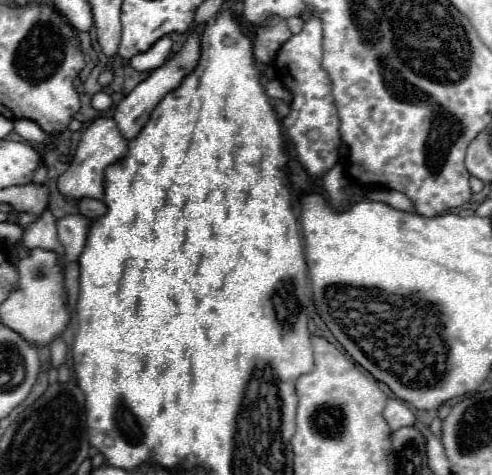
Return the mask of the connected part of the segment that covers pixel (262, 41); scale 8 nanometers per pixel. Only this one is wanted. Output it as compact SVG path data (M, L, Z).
M273 17L263 27L257 29L255 41L255 59L259 65L267 65L273 55L279 51L279 47L291 37L291 31L287 29L287 21Z

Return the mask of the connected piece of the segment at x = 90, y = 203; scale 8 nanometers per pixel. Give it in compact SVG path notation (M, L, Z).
M81 199L79 201L79 213L85 215L85 217L89 217L89 219L93 219L93 221L99 219L105 211L107 211L107 207L99 199Z

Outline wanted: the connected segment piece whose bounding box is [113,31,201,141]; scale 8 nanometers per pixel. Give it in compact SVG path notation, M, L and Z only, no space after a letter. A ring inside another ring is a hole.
M193 31L193 33L187 37L187 41L183 43L181 51L175 53L173 59L169 59L169 61L167 61L165 65L161 65L159 69L151 71L151 75L149 75L145 81L141 81L129 95L123 97L123 101L117 105L113 117L115 117L115 121L117 121L117 127L119 127L121 135L123 135L127 141L133 139L133 137L139 133L139 129L143 129L143 125L147 123L147 117L151 115L151 111L155 109L155 105L157 105L167 93L171 93L173 89L177 89L179 83L183 81L183 77L187 77L187 75L195 69L195 65L199 63L199 57L201 57L201 33L199 33L199 31Z

